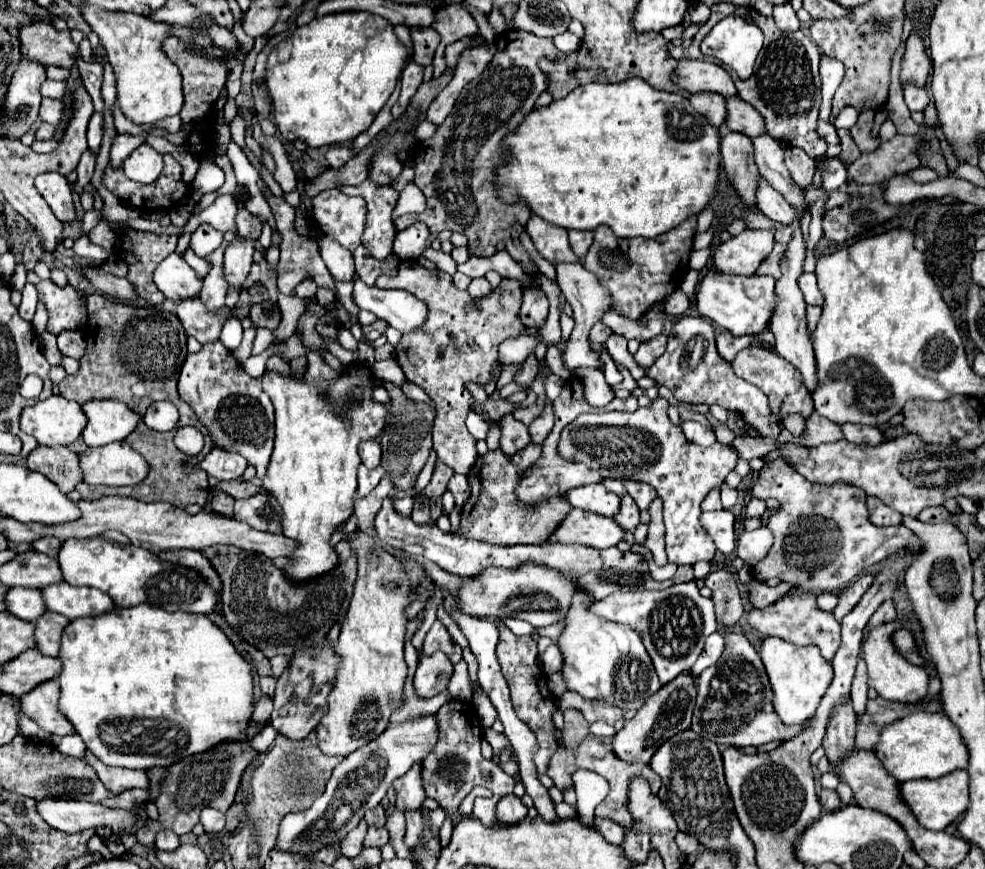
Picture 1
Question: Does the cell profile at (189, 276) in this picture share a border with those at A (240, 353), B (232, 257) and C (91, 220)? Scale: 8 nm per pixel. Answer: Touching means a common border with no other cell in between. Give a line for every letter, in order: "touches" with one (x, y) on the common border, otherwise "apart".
A: apart
B: apart
C: apart

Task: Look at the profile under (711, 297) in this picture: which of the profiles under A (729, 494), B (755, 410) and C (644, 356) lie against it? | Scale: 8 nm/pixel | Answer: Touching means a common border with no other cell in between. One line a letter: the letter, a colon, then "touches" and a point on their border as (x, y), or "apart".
A: apart
B: touches (708, 320)
C: apart

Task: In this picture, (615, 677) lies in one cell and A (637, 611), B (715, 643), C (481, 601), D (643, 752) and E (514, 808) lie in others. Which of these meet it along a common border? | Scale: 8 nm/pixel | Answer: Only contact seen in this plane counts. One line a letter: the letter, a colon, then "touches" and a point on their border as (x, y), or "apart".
A: touches (635, 631)
B: apart
C: touches (570, 605)
D: touches (650, 697)
E: apart

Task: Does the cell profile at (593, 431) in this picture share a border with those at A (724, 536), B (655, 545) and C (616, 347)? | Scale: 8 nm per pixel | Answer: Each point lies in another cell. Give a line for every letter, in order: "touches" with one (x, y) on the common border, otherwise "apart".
A: touches (707, 533)
B: touches (664, 528)
C: apart

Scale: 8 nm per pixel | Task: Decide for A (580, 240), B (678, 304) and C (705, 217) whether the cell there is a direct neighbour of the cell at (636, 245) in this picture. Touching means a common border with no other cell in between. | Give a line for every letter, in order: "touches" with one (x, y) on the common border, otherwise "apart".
A: touches (589, 246)
B: touches (670, 293)
C: touches (696, 224)

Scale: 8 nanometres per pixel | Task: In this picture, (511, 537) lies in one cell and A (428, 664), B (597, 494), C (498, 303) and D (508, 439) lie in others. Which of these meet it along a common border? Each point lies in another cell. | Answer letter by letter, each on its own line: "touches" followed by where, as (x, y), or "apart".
A: apart
B: touches (567, 501)
C: touches (473, 464)
D: touches (515, 452)

